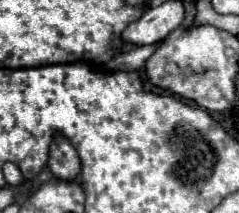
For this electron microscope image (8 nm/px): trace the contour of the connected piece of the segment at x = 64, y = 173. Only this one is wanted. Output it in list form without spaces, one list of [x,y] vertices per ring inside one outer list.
[[[62,135],[54,137],[54,141],[50,145],[48,167],[58,179],[64,179],[64,181],[72,181],[80,173],[78,153],[66,137],[62,137]]]

